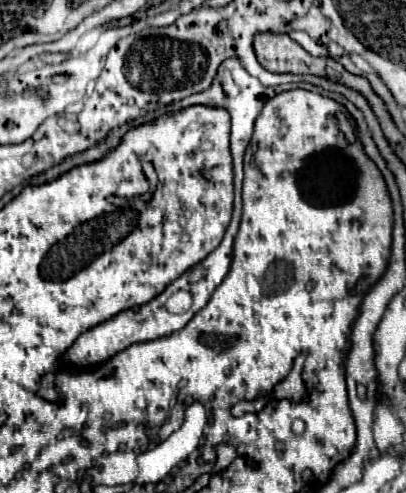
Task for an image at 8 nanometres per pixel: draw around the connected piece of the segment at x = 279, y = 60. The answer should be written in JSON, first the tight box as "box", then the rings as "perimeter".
{"box":[255,34,345,84],"perimeter":[[[257,34],[255,56],[259,64],[275,74],[315,74],[343,84],[345,68],[333,58],[313,58],[287,34]]]}

